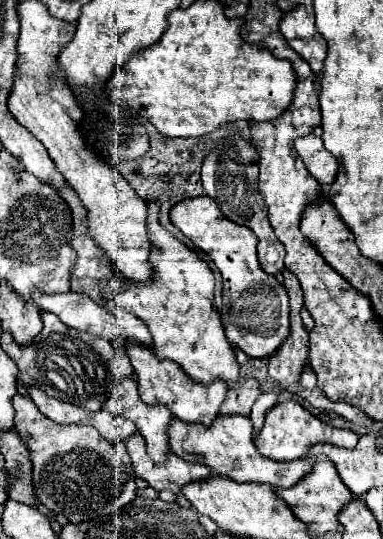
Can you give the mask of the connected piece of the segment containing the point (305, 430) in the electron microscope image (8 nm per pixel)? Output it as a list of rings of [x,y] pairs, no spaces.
[[[286,401],[286,403],[274,405],[266,413],[264,427],[254,437],[254,445],[256,445],[258,453],[262,453],[266,457],[272,457],[272,459],[298,459],[306,453],[306,449],[310,445],[316,445],[316,443],[330,443],[330,445],[336,445],[336,447],[352,449],[358,443],[358,435],[350,429],[336,429],[336,427],[324,425],[318,417],[314,417],[310,411],[306,411],[296,401]]]

